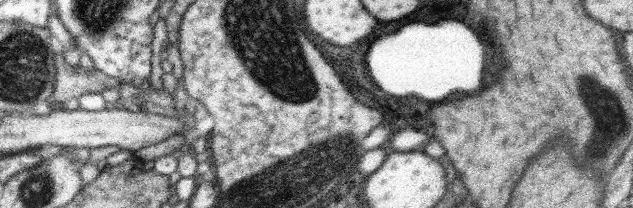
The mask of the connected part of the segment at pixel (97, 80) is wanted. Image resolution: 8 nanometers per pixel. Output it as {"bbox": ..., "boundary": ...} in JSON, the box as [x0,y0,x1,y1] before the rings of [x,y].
{"bbox":[51,52,121,107],"boundary":[[[56,52],[54,58],[56,77],[51,101],[56,107],[64,107],[67,100],[77,99],[83,94],[100,93],[104,89],[117,88],[121,83],[119,78],[104,75],[96,68],[88,71],[80,65],[70,66],[61,52]]]}

